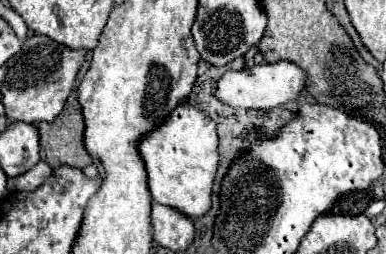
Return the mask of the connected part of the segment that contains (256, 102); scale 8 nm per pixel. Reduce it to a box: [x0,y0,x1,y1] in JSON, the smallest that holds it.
[216,61,306,109]

